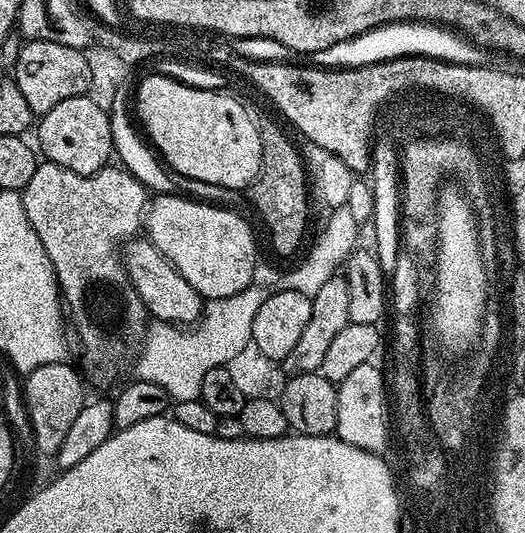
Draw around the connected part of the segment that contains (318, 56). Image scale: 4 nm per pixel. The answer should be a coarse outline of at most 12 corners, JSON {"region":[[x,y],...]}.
{"region":[[387,23],[306,56],[369,67],[411,55],[478,67],[486,55],[439,23]]}

